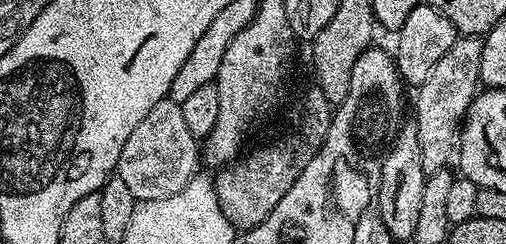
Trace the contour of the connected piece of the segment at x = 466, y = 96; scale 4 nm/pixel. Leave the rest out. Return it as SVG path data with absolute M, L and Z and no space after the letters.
M459 35L453 41L449 53L437 61L437 65L425 77L425 81L414 92L417 125L417 143L421 145L421 165L429 176L448 166L457 151L457 140L469 105L480 90L479 70L483 39L473 35Z

